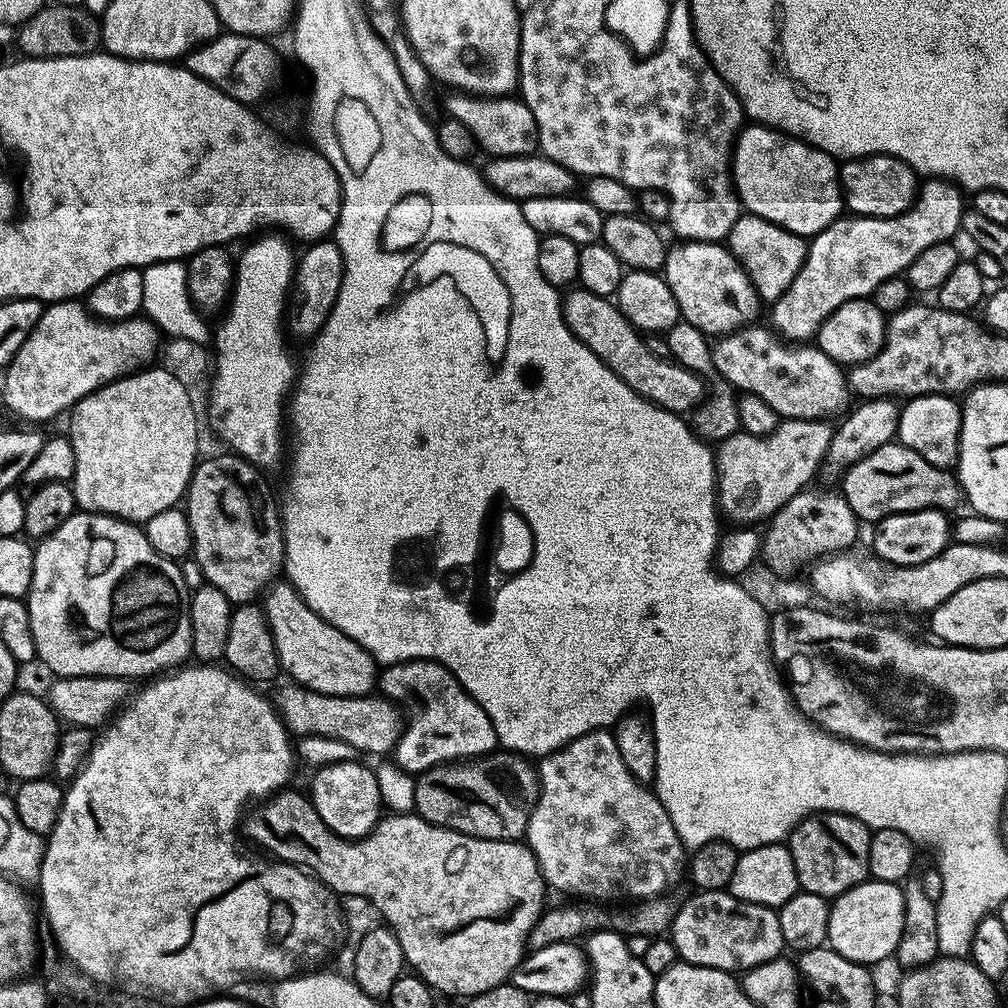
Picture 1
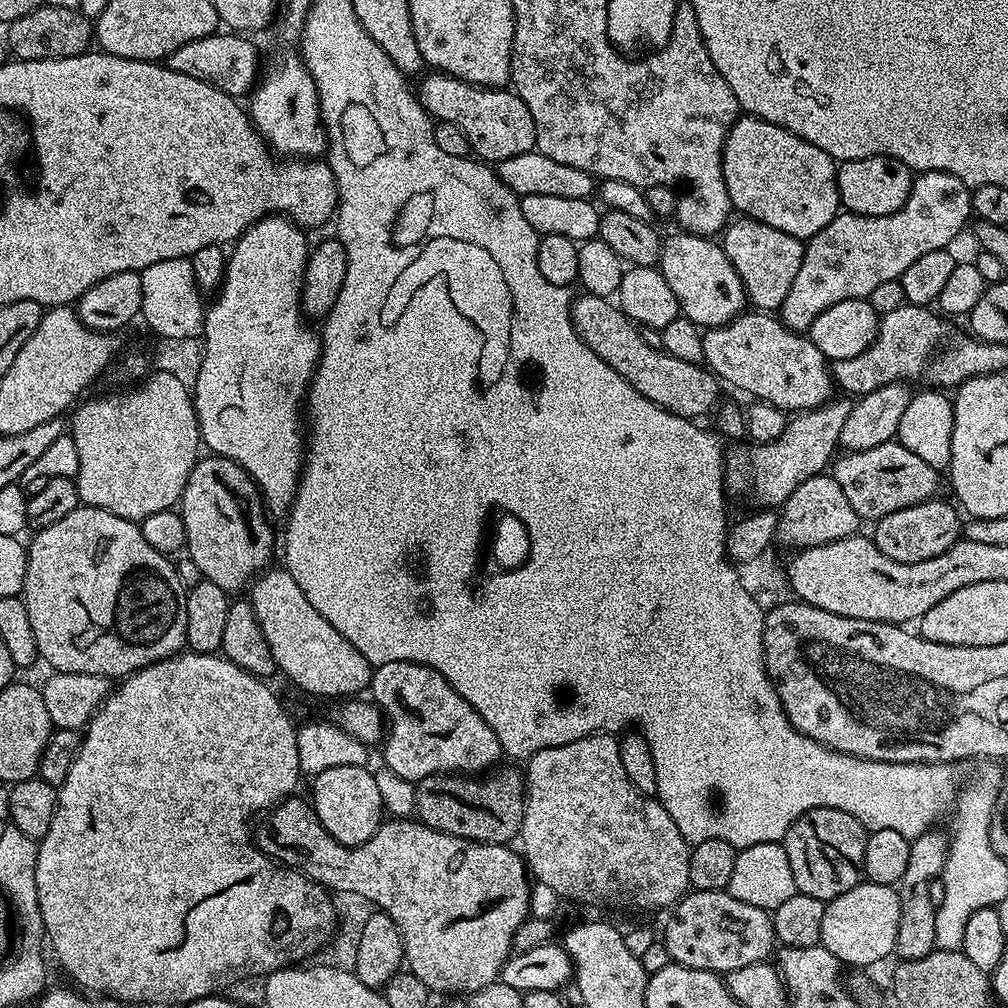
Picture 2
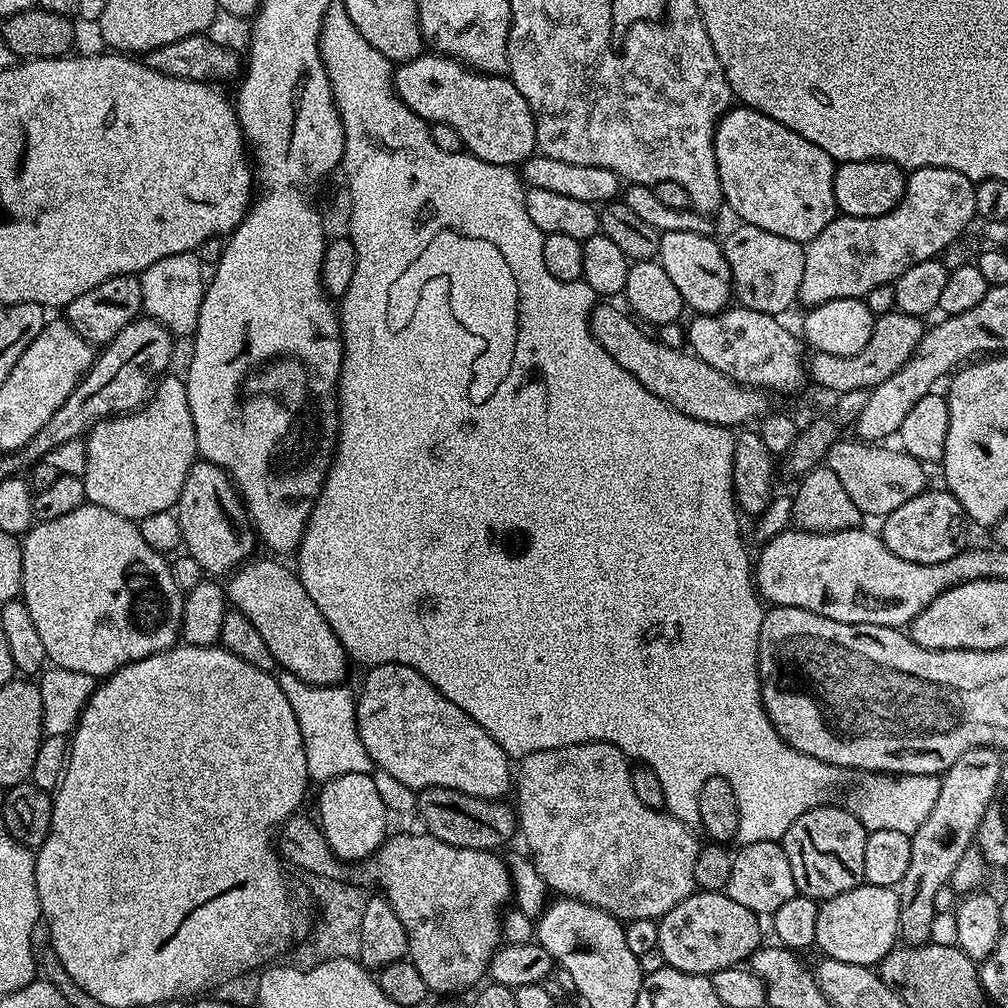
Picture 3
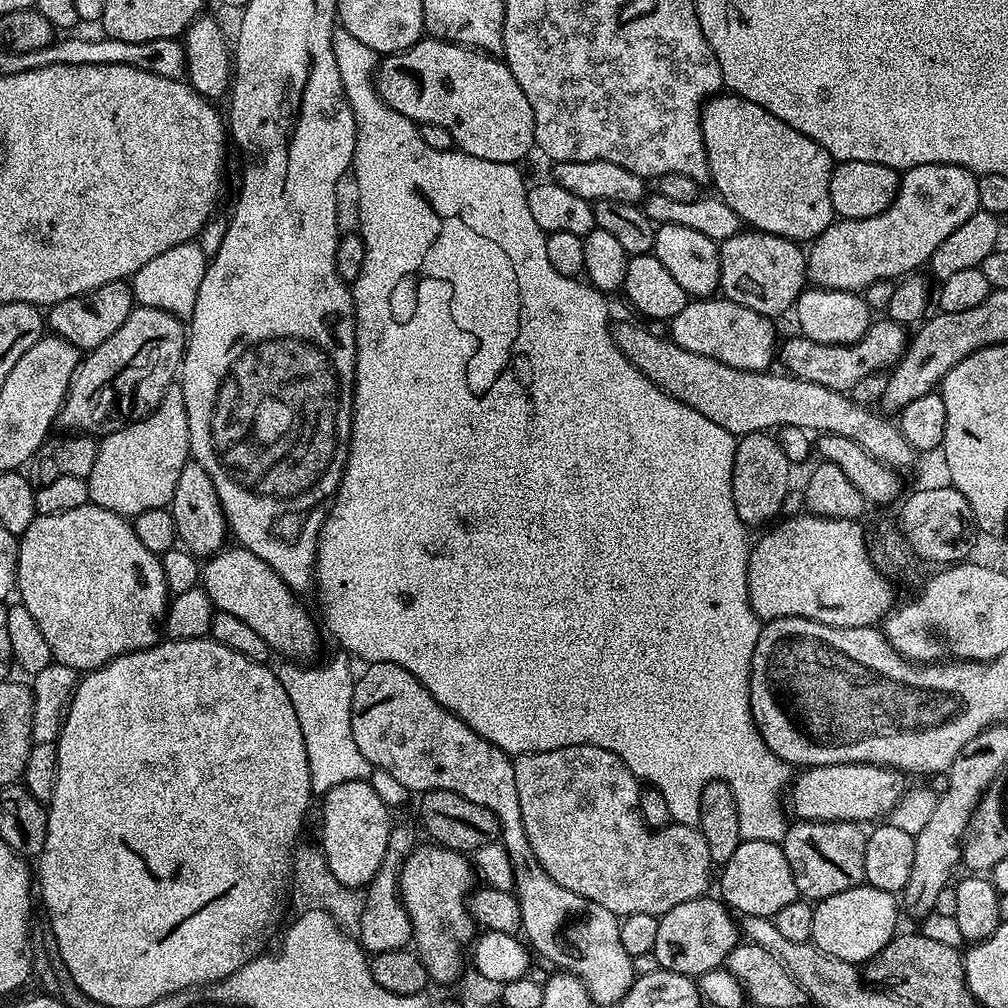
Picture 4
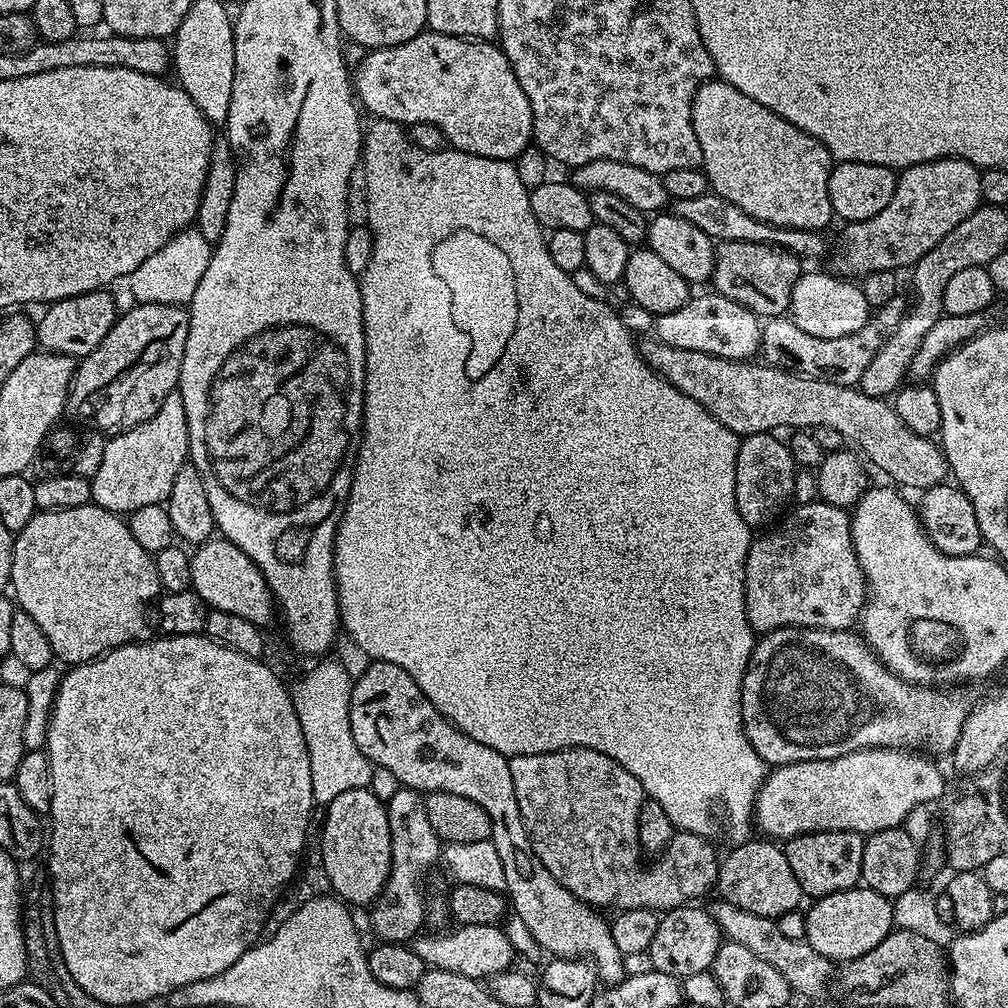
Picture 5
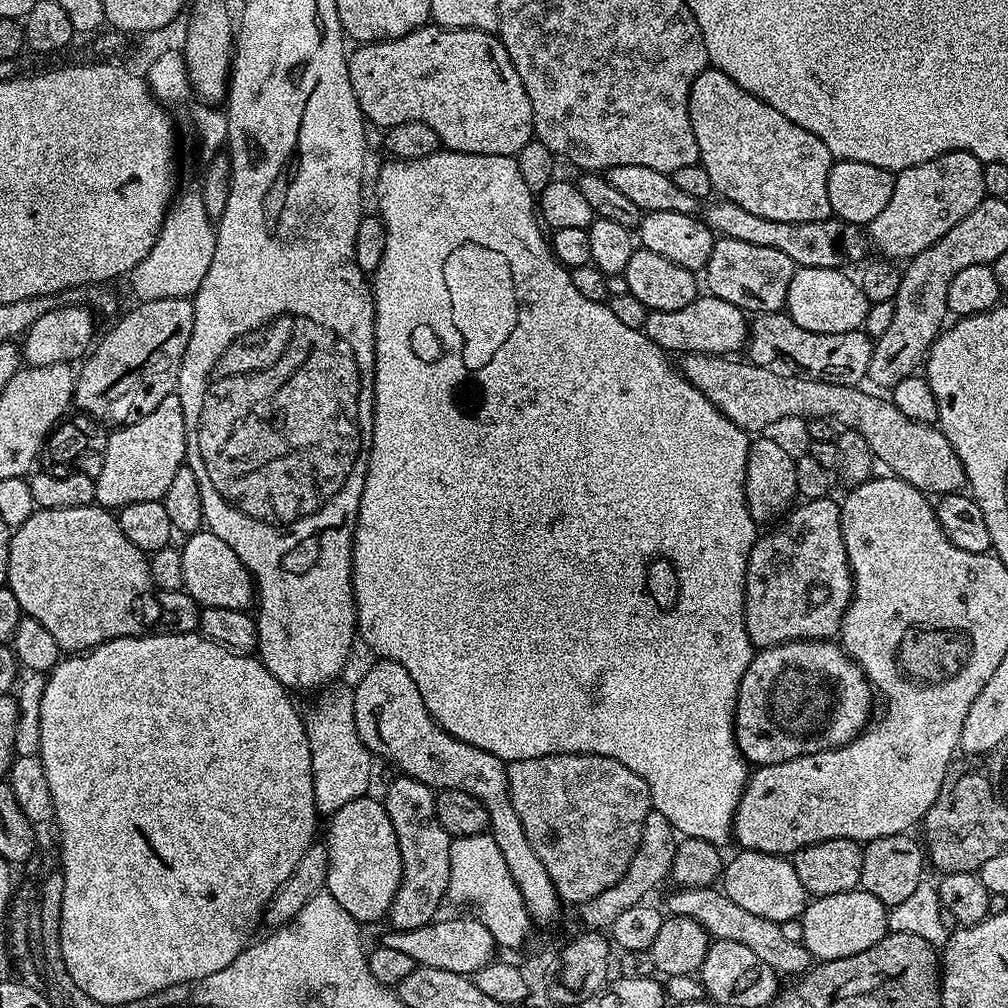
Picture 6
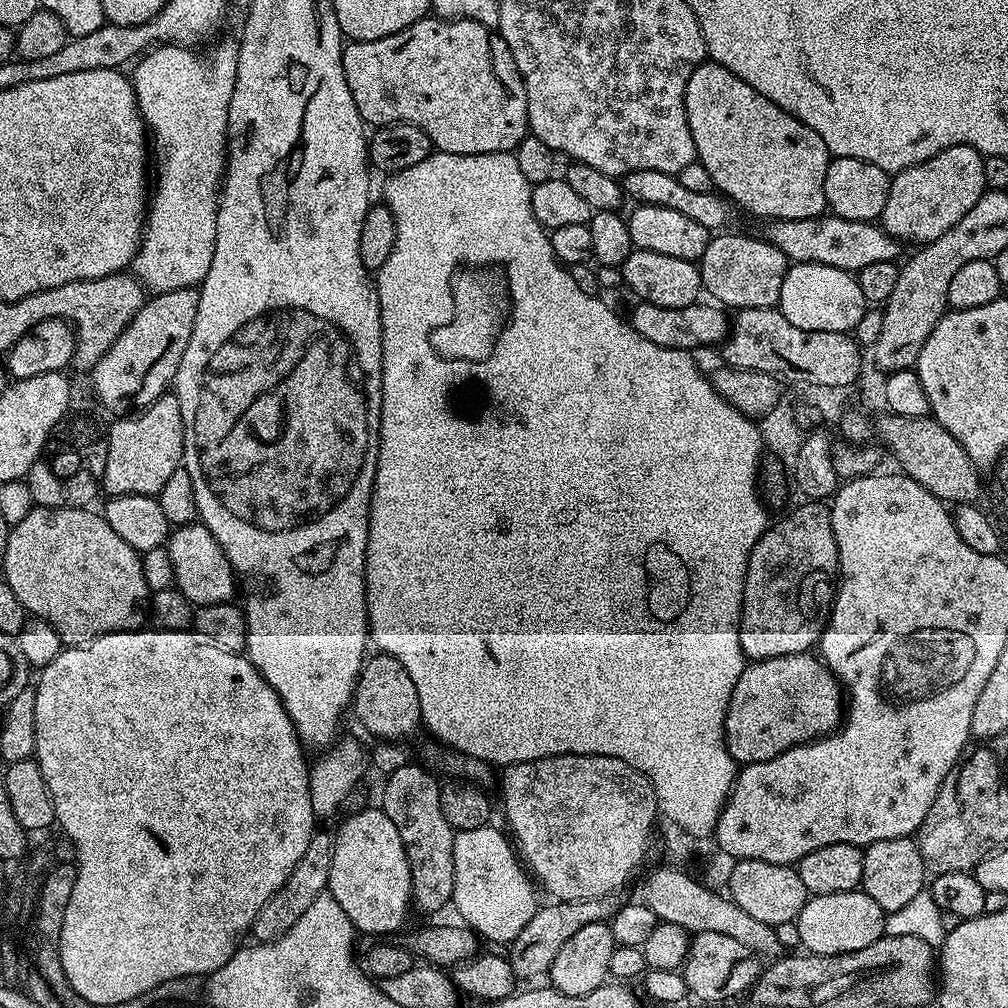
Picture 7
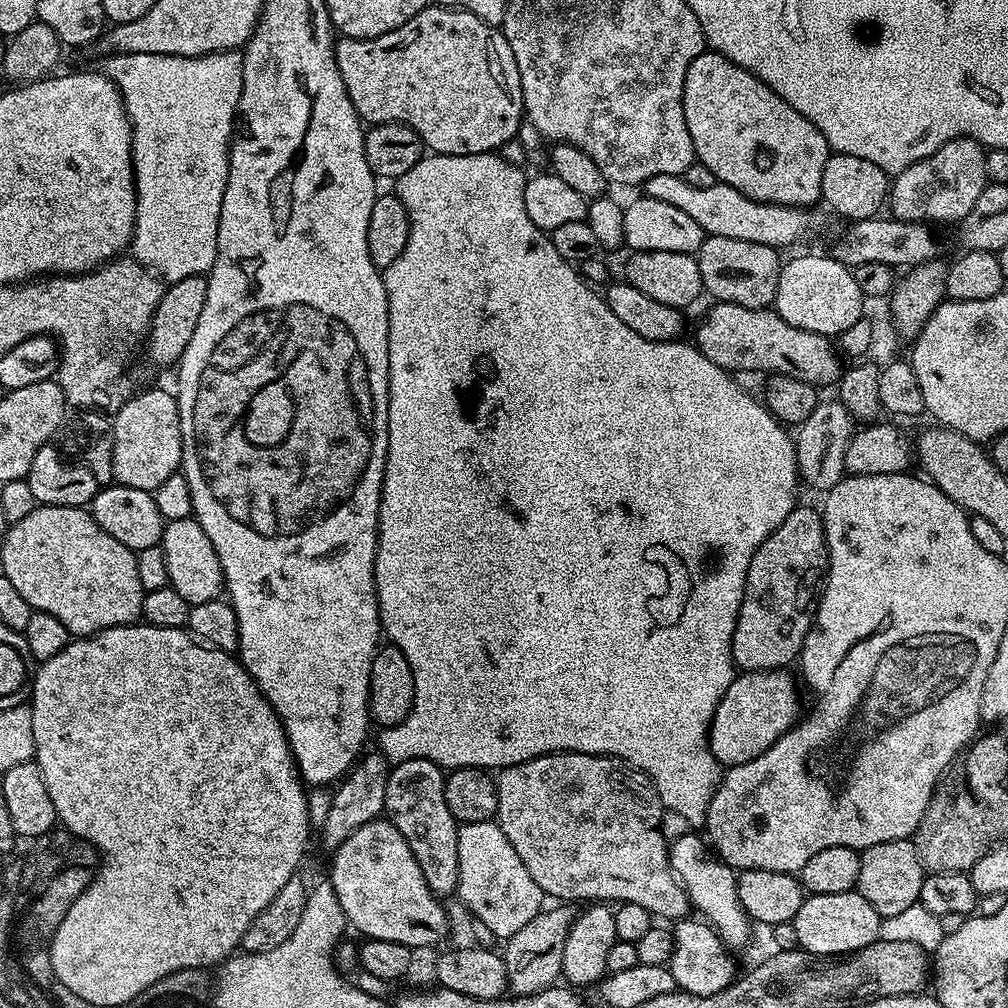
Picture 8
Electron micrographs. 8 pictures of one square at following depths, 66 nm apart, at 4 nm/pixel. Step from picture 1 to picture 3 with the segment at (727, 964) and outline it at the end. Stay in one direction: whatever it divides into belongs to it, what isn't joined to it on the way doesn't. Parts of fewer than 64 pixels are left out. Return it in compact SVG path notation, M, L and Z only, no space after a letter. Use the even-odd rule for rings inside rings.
M724 890L694 891L662 916L658 923L658 948L665 965L699 976L743 965L762 944L761 917L734 902L734 898L730 898Z

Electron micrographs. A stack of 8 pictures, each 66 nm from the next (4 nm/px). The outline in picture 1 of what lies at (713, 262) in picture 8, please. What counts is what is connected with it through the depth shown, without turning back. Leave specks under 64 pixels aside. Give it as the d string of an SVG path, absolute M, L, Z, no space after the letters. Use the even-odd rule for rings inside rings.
M751 214L740 215L726 238L728 251L744 267L744 273L764 302L775 302L782 298L782 294L786 294L798 270L802 270L804 259L808 256L808 245L805 237L786 230L781 224Z

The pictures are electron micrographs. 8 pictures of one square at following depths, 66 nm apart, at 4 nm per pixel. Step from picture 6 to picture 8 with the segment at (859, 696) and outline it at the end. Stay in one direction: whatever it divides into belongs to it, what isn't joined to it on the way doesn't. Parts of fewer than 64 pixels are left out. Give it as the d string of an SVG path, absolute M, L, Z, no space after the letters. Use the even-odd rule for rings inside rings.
M778 668L769 672L740 672L730 682L726 694L722 694L718 702L708 731L708 745L721 766L745 764L766 754L782 734L796 727L801 712L796 701L797 677L790 673Z

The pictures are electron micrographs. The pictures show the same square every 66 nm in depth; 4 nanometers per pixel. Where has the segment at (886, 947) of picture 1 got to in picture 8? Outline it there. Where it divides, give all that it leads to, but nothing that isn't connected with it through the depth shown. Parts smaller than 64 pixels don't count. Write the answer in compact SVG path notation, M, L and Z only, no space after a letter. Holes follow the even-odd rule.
M853 890L842 894L809 895L791 924L798 930L800 948L816 956L847 956L880 939L881 916Z

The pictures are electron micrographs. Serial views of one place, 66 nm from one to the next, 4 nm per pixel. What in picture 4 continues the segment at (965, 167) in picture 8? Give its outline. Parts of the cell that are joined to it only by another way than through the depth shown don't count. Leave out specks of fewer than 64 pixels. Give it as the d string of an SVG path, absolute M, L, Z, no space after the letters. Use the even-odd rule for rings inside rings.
M927 164L907 169L900 176L900 189L896 191L894 202L882 210L882 214L861 220L837 219L822 235L811 241L806 252L808 280L817 288L860 294L876 280L895 281L923 269L920 267L931 261L934 250L942 246L944 239L950 238L950 234L954 234L966 218L978 211L980 203L976 178L977 173L957 164Z

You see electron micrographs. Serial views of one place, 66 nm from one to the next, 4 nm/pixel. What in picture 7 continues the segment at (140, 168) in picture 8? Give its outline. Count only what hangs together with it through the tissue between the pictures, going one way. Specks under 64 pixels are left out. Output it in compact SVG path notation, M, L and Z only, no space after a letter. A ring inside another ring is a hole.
M235 39L224 40L206 56L195 56L192 53L195 51L191 47L178 44L162 44L145 52L143 56L135 61L134 67L131 69L131 71L133 70L133 72L130 72L132 89L144 119L145 129L150 133L150 148L154 153L154 187L151 189L148 201L144 234L140 237L140 248L136 251L134 261L134 275L149 293L159 294L170 290L196 288L204 281L206 274L210 274L210 262L214 262L214 250L216 249L216 205L220 202L228 154L228 111L230 110L230 98L234 94L234 82L238 74L239 49L240 45Z

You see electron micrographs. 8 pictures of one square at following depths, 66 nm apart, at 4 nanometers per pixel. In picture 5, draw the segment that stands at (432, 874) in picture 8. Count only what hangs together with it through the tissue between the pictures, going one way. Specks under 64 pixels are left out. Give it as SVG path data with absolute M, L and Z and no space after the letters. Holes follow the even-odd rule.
M403 786L395 789L392 797L387 797L388 825L390 826L390 850L392 851L392 869L388 875L386 886L380 892L375 904L371 905L372 932L377 941L385 944L408 944L421 935L424 924L424 879L432 872L435 864L442 860L442 841L434 834L434 826L430 826L430 818L426 818L424 796L413 788Z

